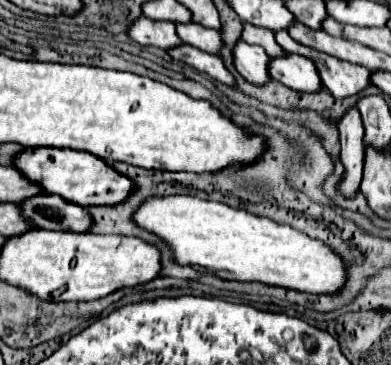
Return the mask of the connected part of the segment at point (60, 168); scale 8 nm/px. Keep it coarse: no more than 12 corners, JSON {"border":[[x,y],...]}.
{"border":[[24,148],[16,170],[46,194],[108,206],[132,182],[94,154]]}

